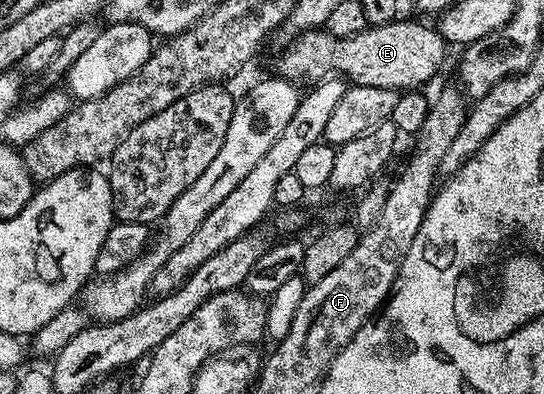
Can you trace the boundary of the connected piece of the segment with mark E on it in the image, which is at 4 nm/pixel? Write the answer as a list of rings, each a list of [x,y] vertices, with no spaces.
[[[398,17],[392,23],[378,27],[366,27],[363,33],[355,33],[346,39],[337,39],[324,29],[303,31],[297,40],[281,55],[280,78],[294,85],[312,85],[333,76],[344,77],[358,87],[393,89],[400,93],[421,89],[428,79],[437,75],[445,63],[445,38],[436,26],[416,23],[413,19]]]

